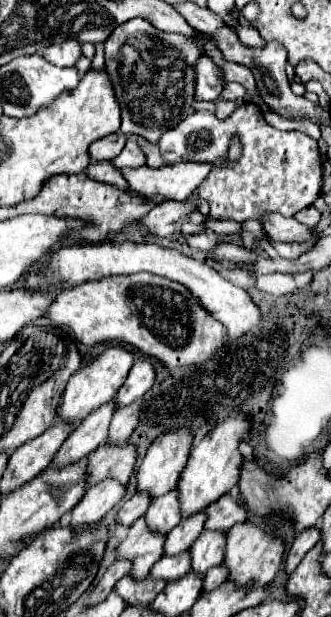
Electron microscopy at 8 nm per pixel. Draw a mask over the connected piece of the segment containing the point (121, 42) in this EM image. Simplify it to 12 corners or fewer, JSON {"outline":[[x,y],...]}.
{"outline":[[134,18],[104,46],[120,132],[192,110],[204,42]]}

